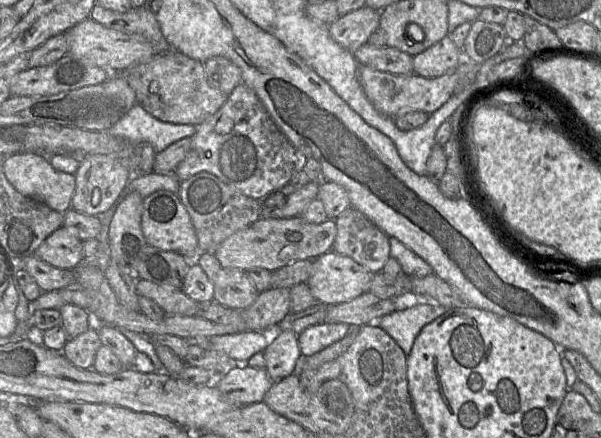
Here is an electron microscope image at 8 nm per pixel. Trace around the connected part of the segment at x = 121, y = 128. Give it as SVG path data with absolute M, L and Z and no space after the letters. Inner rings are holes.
M135 104L108 130L111 135L135 145L149 143L156 154L183 138L192 137L196 131L194 125L160 121L139 104Z

